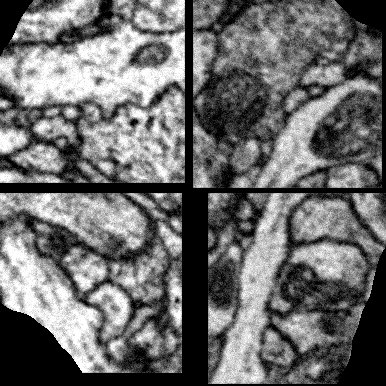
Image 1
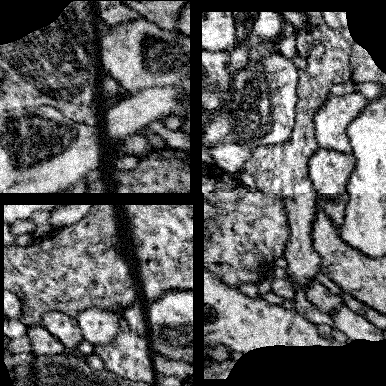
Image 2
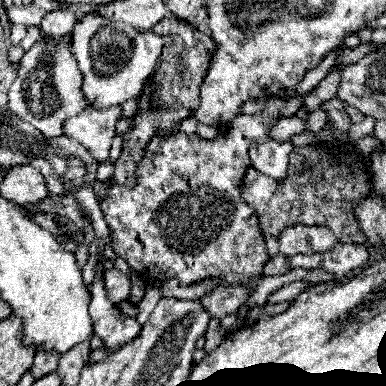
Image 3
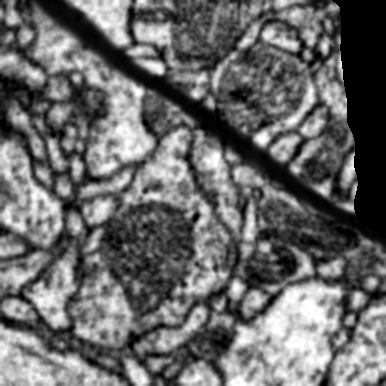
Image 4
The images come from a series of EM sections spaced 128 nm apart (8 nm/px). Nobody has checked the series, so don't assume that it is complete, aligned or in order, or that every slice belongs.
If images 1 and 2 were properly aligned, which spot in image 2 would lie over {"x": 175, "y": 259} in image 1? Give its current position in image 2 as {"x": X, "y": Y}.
{"x": 260, "y": 141}

